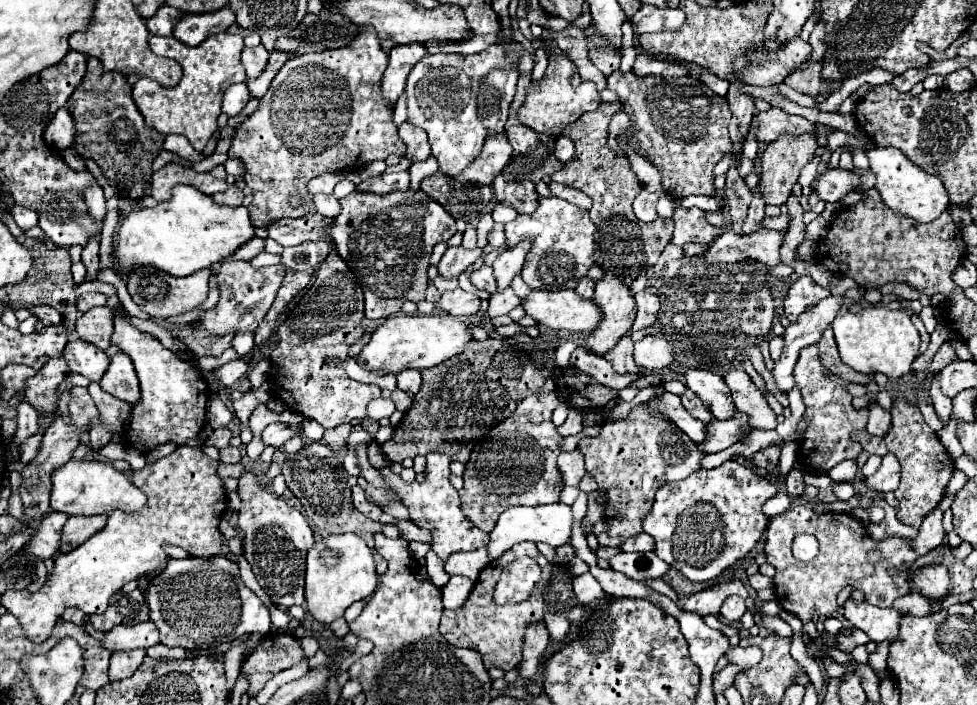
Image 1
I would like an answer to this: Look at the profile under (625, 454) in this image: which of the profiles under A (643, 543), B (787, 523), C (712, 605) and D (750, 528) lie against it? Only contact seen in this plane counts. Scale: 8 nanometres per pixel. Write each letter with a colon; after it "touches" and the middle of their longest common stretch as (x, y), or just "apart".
A: touches (630, 538)
B: apart
C: apart
D: touches (658, 489)

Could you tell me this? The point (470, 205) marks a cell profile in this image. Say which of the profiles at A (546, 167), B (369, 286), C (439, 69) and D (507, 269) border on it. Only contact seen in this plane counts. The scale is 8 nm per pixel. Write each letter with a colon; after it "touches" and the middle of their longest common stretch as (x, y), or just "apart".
A: touches (493, 194)
B: touches (438, 204)
C: touches (446, 174)
D: apart

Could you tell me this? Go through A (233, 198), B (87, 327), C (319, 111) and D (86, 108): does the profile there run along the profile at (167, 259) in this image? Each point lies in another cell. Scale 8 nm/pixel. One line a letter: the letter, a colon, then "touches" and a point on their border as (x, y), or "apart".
A: touches (224, 204)
B: apart
C: touches (250, 218)
D: touches (129, 197)

